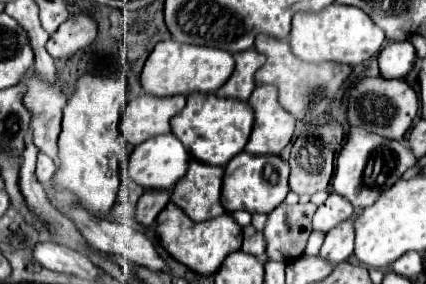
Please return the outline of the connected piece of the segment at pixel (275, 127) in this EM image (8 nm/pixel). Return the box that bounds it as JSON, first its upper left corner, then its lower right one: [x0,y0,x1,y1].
[245,86,295,156]

